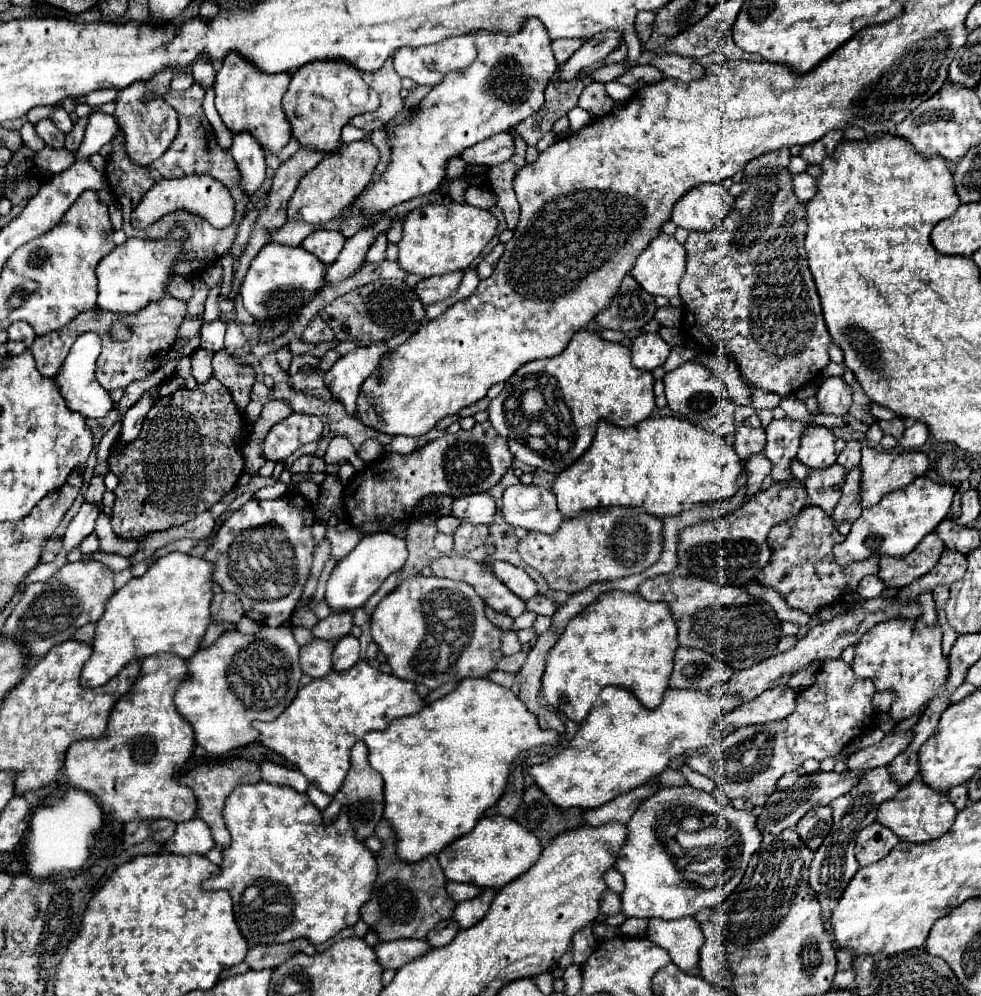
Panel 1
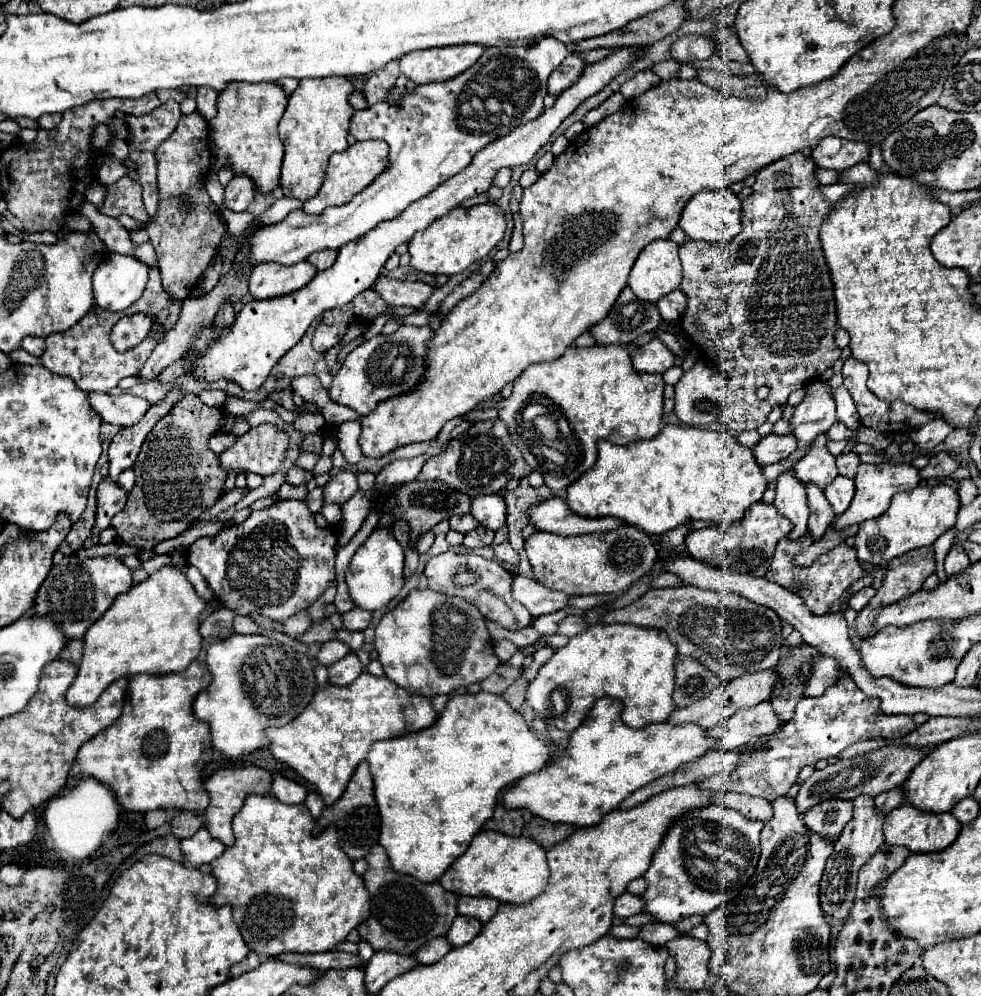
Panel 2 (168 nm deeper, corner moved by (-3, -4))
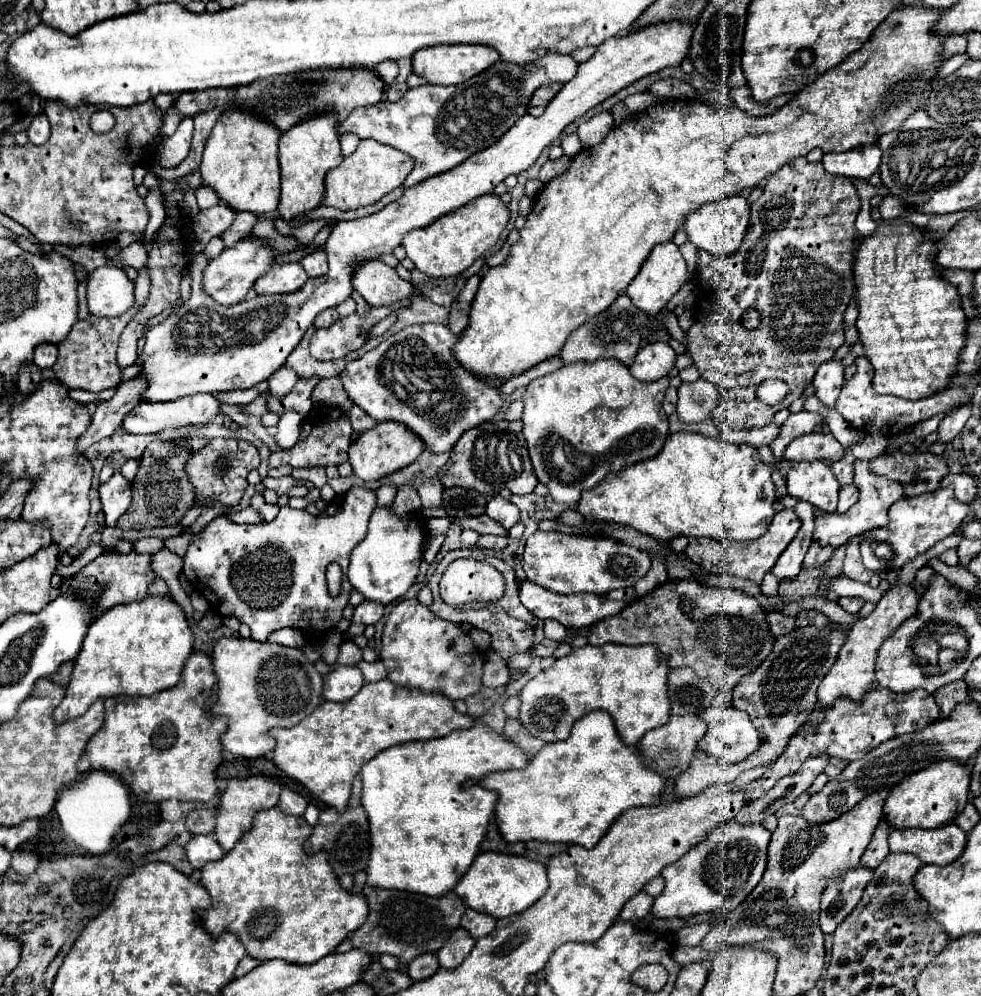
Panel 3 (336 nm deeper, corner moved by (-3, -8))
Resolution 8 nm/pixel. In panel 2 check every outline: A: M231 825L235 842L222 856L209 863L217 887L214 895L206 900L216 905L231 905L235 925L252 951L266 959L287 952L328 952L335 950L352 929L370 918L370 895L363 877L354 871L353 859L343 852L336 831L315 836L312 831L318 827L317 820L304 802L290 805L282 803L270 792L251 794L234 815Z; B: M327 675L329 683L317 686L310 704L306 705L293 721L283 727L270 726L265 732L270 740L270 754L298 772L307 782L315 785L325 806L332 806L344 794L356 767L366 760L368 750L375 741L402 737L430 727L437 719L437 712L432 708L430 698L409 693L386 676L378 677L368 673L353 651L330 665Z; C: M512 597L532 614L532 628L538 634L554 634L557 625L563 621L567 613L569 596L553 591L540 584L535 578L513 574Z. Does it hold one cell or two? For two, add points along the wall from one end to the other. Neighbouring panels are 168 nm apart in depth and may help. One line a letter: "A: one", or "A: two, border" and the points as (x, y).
A: one
B: two, border (364, 669), (349, 684), (344, 686), (329, 682)
C: two, border (565, 609), (548, 612), (536, 618)

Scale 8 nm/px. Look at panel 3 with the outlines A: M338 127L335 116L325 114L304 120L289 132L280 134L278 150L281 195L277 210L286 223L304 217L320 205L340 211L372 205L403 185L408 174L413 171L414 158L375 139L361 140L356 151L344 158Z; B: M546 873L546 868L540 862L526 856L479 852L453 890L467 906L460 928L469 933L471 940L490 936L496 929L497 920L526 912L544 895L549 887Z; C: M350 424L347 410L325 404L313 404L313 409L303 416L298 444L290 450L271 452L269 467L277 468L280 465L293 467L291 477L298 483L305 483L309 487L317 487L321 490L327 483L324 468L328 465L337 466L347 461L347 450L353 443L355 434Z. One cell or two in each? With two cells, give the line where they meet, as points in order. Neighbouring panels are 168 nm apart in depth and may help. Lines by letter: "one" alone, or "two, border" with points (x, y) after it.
A: two, border (345, 158), (335, 167), (331, 168), (324, 176), (323, 204)
B: two, border (467, 908), (473, 908), (497, 919)
C: two, border (294, 468), (306, 466), (321, 466), (323, 468)

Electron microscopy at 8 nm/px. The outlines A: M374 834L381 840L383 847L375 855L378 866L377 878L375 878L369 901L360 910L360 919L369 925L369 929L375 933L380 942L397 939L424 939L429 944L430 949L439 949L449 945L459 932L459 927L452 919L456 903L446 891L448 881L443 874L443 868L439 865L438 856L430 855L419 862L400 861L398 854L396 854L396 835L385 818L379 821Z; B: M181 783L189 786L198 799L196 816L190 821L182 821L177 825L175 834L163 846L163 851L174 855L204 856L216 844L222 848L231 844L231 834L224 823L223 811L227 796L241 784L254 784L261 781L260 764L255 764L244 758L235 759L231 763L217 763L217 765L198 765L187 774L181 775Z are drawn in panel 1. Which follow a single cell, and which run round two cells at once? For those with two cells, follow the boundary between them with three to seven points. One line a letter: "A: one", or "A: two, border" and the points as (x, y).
A: two, border (451, 918), (439, 921), (424, 938)
B: two, border (196, 816), (207, 825), (215, 844)

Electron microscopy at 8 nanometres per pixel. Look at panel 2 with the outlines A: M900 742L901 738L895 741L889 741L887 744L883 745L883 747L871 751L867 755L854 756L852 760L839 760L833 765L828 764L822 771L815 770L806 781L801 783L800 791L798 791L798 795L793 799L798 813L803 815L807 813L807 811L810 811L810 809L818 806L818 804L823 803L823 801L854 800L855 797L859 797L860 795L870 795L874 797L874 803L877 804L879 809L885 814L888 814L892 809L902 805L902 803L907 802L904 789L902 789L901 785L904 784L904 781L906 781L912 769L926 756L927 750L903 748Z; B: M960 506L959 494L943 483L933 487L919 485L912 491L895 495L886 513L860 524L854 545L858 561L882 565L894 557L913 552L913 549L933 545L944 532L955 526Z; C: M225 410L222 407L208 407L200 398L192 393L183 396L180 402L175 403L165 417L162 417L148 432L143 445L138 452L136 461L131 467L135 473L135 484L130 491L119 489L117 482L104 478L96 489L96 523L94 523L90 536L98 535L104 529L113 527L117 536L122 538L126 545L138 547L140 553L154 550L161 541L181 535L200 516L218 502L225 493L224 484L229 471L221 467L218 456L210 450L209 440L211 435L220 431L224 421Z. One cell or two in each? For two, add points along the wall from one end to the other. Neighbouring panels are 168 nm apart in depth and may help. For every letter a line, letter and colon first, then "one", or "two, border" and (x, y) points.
A: two, border (900, 786), (879, 792), (874, 797)
B: one
C: two, border (127, 494), (124, 506), (111, 519), (111, 525)

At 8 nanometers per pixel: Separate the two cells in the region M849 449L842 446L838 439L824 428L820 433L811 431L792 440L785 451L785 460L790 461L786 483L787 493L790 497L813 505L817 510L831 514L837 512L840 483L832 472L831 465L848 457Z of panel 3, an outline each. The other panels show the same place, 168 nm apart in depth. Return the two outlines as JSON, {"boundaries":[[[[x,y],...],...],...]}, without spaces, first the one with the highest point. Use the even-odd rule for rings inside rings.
{"boundaries":[[[[824,428],[820,433],[811,431],[792,440],[785,451],[786,461],[822,461],[827,465],[837,464],[848,457],[849,449]]],[[[790,461],[786,477],[790,497],[813,505],[817,510],[837,512],[840,483],[831,466],[822,461]]]]}

